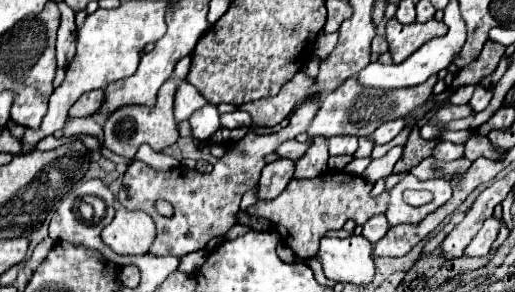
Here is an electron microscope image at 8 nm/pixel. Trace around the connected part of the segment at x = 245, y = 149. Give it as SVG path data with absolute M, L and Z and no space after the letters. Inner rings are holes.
M319 102L303 104L291 116L289 124L279 132L255 134L249 130L241 140L233 142L225 150L223 158L219 158L215 162L213 170L207 174L201 174L197 170L189 170L185 166L173 168L167 172L157 172L151 166L147 166L145 162L135 160L123 176L123 184L119 190L119 204L125 206L127 210L143 210L157 222L157 238L151 246L151 254L155 254L155 256L185 256L189 252L203 250L211 238L227 234L227 230L237 224L241 196L247 190L255 188L257 178L259 178L263 166L267 164L265 156L273 154L279 144L305 132L313 120L317 108L319 108ZM157 200L167 200L173 206L171 218L157 214L157 210L155 210Z

